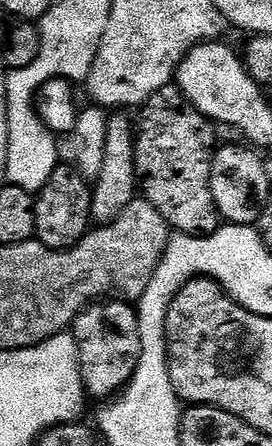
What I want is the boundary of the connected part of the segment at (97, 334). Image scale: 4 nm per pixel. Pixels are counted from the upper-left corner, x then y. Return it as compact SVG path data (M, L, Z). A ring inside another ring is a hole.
M101 299L76 316L70 332L78 343L80 378L84 380L87 396L115 398L138 367L142 351L139 312L123 299Z

